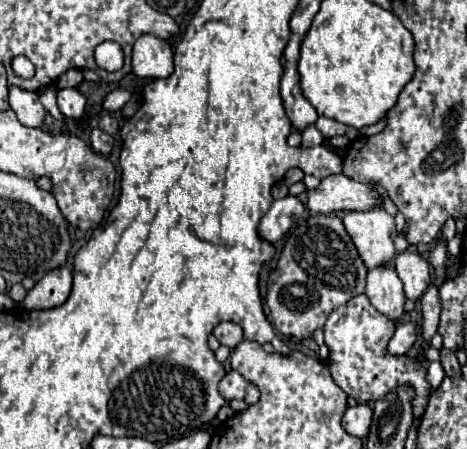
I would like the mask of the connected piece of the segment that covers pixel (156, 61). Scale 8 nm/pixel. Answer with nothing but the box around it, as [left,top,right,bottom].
[132,35,174,79]

